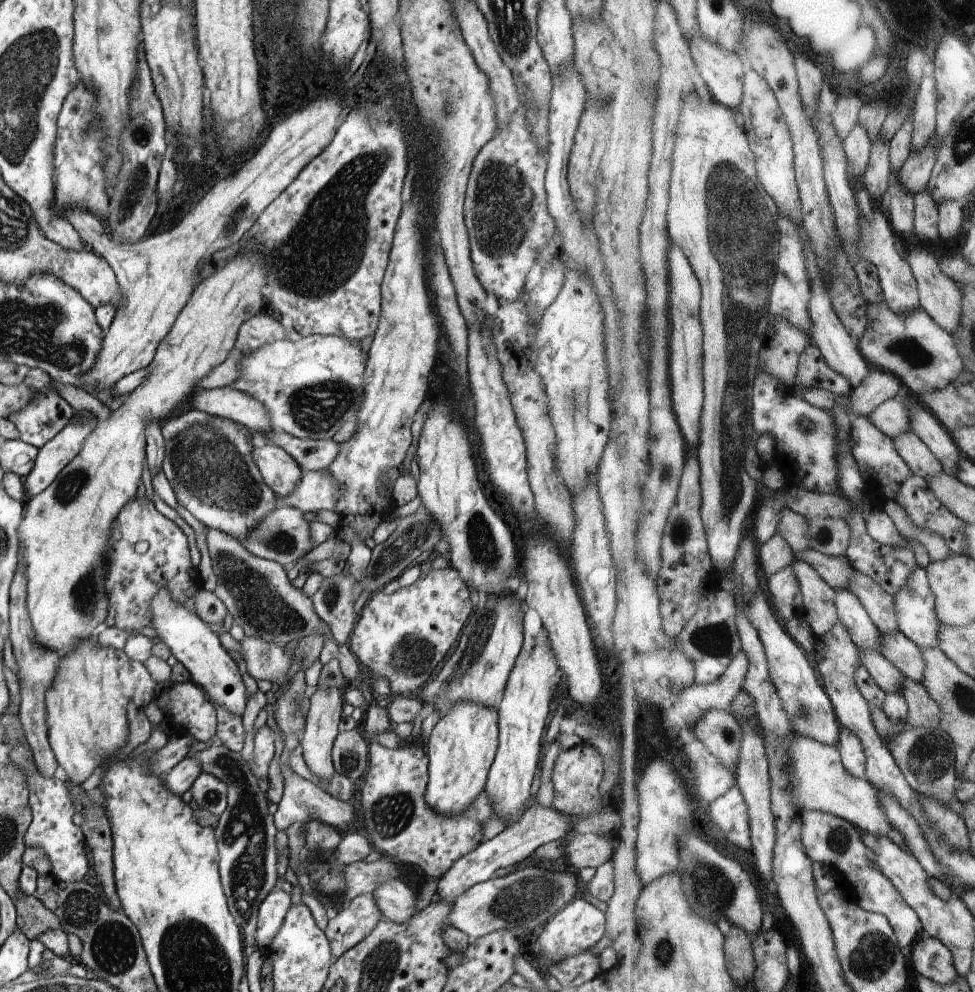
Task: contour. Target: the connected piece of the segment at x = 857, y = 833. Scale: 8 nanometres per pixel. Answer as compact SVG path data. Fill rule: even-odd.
M815 810L807 812L805 819L806 824L803 833L810 856L815 861L832 864L841 872L844 872L853 885L860 906L864 910L889 916L897 929L902 946L904 948L910 945L915 946L920 940L921 933L925 930L924 920L922 920L920 913L906 900L896 883L882 868L876 866L878 853L870 850L862 842L862 834L864 833L864 836L866 836L866 832L851 820L828 811Z

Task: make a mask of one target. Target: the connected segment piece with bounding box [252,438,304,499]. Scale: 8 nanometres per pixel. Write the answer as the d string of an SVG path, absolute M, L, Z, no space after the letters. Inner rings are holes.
M254 438L252 442L252 456L264 482L272 488L279 499L287 497L304 478L301 466L281 446L261 438Z

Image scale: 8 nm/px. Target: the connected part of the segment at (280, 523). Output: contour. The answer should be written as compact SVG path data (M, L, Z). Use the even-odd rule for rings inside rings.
M279 504L265 516L256 530L253 530L244 541L240 542L247 551L260 558L278 561L282 566L295 564L313 549L309 520L304 516L304 513L298 507Z

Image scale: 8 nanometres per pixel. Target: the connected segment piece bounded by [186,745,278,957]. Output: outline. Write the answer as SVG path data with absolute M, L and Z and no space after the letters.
M224 745L202 751L192 751L186 757L198 759L204 773L217 776L227 784L227 805L215 826L219 850L219 873L227 905L243 934L246 957L256 948L257 916L262 901L276 888L277 856L275 836L277 833L273 816L268 814L270 802L259 787L258 779L249 769L240 753Z

